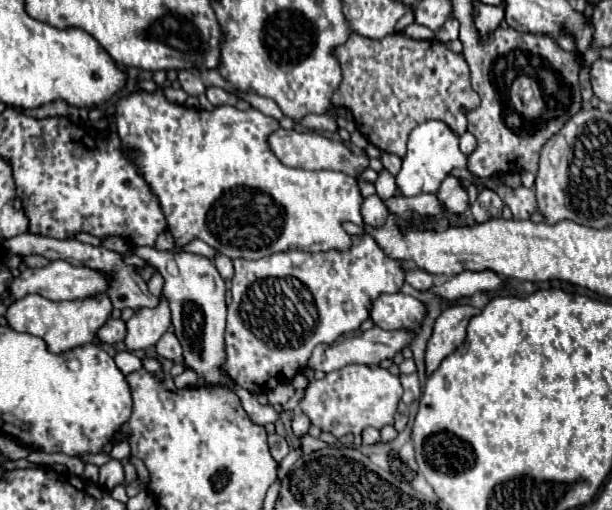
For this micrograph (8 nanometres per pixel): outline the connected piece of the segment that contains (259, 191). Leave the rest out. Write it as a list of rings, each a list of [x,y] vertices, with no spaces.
[[[156,86],[156,92],[144,92],[144,90],[134,90],[122,98],[116,100],[116,114],[114,114],[114,124],[116,124],[116,132],[122,144],[122,152],[128,154],[128,158],[132,160],[132,164],[136,166],[138,174],[146,180],[146,184],[152,188],[152,192],[156,194],[156,198],[160,200],[160,206],[164,210],[166,222],[168,222],[168,230],[174,234],[176,242],[182,246],[186,242],[190,242],[192,238],[200,238],[206,244],[210,244],[212,248],[216,248],[220,254],[226,254],[228,258],[246,258],[246,260],[258,260],[276,252],[286,252],[288,248],[294,250],[306,250],[306,252],[322,252],[322,250],[348,250],[352,246],[352,236],[348,236],[342,228],[342,222],[350,220],[354,224],[364,224],[362,222],[362,214],[360,214],[360,204],[362,204],[362,194],[358,190],[358,182],[352,176],[346,176],[342,172],[334,172],[334,170],[302,170],[302,168],[290,168],[284,166],[276,154],[270,150],[268,146],[268,136],[274,134],[274,130],[278,130],[278,122],[266,114],[262,114],[256,108],[248,108],[248,110],[238,110],[236,106],[214,106],[212,110],[202,110],[202,108],[188,108],[184,104],[176,104],[170,102],[164,96],[162,86]]]

